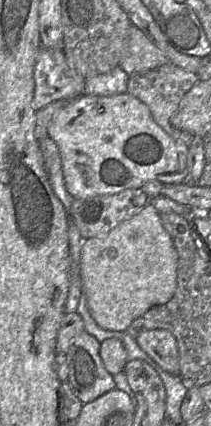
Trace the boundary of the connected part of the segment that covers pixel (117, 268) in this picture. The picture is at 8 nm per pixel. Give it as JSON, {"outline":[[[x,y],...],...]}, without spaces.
{"outline":[[[151,203],[107,234],[84,240],[80,258],[82,293],[94,320],[105,330],[126,331],[136,318],[150,308],[169,302],[177,288],[177,261],[177,252],[163,227],[161,214]]]}

